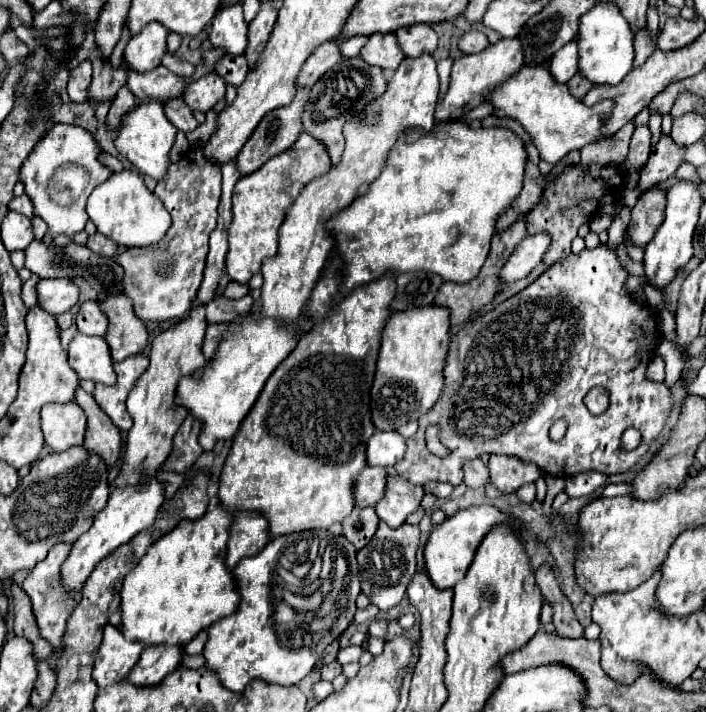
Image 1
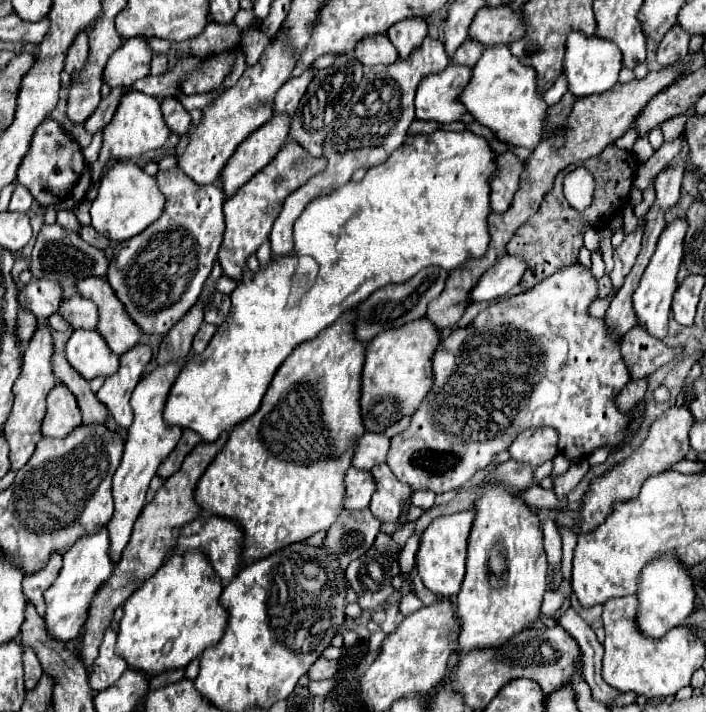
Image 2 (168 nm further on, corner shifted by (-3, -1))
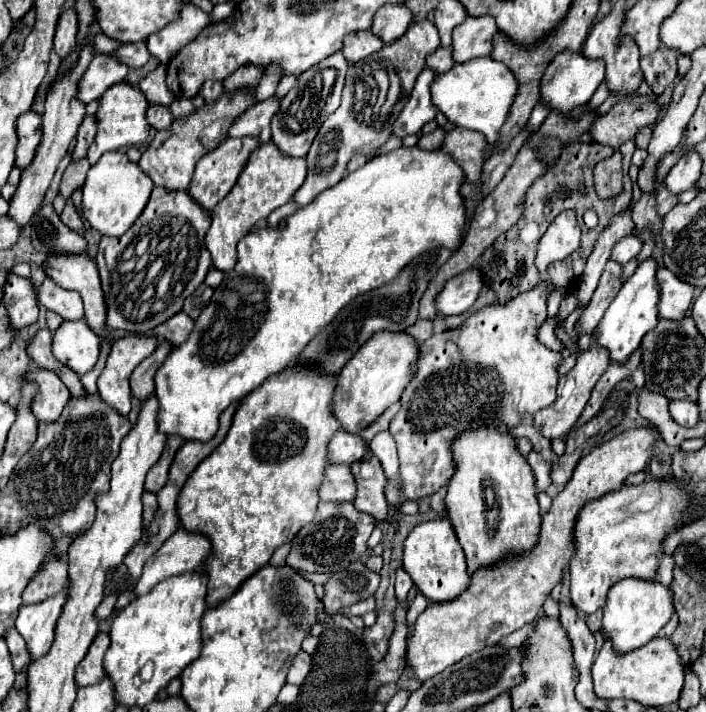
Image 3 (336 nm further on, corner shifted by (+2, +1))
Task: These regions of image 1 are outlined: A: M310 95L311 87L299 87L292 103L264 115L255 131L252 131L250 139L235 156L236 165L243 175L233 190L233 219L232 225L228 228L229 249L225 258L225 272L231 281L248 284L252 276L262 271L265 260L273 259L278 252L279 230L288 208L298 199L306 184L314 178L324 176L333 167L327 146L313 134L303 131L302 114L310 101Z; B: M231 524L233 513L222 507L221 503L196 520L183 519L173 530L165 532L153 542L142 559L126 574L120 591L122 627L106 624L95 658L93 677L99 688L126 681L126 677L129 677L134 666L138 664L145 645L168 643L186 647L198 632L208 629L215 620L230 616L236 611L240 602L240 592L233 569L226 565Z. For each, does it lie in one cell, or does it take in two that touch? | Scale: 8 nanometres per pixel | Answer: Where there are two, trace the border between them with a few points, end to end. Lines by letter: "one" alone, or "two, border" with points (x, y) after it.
A: two, border (302, 130), (292, 145), (273, 155), (250, 173), (243, 175)
B: two, border (121, 627), (121, 631), (127, 637), (144, 645)

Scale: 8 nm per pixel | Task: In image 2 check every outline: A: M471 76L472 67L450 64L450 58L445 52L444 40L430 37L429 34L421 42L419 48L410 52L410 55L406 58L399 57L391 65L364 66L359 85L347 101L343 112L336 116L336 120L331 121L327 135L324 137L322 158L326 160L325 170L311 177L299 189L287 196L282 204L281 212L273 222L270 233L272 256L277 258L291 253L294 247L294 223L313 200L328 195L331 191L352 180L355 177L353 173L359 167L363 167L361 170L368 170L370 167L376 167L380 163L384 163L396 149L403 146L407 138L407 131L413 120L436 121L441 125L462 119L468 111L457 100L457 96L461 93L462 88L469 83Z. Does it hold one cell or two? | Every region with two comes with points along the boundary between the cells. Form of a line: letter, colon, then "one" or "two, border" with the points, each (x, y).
A: two, border (449, 64), (438, 72), (427, 74), (417, 85), (413, 99), (415, 119)

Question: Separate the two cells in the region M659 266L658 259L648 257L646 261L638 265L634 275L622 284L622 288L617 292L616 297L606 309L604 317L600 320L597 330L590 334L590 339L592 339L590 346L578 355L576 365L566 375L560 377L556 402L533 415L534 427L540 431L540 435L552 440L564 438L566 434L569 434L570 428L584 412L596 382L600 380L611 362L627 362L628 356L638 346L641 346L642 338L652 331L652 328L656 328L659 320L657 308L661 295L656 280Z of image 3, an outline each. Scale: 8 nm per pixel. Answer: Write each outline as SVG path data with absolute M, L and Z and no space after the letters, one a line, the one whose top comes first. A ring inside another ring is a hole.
M648 257L646 261L642 261L634 271L634 275L622 284L622 288L617 292L616 297L606 309L604 317L600 320L597 327L597 342L609 351L611 362L627 362L628 356L641 346L642 338L658 324L657 308L661 291L656 274L659 266L658 259L654 257Z
M597 330L592 331L590 334L590 346L586 351L582 351L578 355L578 360L576 360L576 365L566 373L562 375L557 385L557 399L556 402L550 405L550 407L545 407L534 414L534 427L540 431L540 435L544 435L546 439L558 439L564 438L566 434L569 434L570 428L577 422L578 418L584 408L586 408L586 403L590 400L590 396L596 382L600 380L602 374L606 371L609 365L611 365L611 360L609 359L609 351L600 346L597 342Z

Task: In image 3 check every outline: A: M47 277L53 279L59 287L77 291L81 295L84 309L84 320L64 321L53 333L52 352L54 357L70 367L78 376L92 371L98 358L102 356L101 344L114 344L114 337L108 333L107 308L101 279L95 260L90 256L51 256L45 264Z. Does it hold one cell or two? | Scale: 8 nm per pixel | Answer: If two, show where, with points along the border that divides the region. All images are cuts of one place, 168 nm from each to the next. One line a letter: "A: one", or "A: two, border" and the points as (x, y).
A: two, border (84, 319), (87, 326), (102, 342)

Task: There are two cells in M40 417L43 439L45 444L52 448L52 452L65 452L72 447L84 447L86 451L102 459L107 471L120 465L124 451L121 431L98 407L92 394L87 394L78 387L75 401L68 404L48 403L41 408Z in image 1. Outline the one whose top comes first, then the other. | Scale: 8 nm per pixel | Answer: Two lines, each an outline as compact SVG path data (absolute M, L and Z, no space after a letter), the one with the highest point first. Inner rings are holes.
M78 387L75 402L87 416L87 430L83 447L86 451L102 459L107 471L120 465L124 451L121 431L98 407L92 394L87 394Z
M77 402L48 403L41 408L41 430L45 444L52 452L65 452L72 447L83 447L87 416Z

